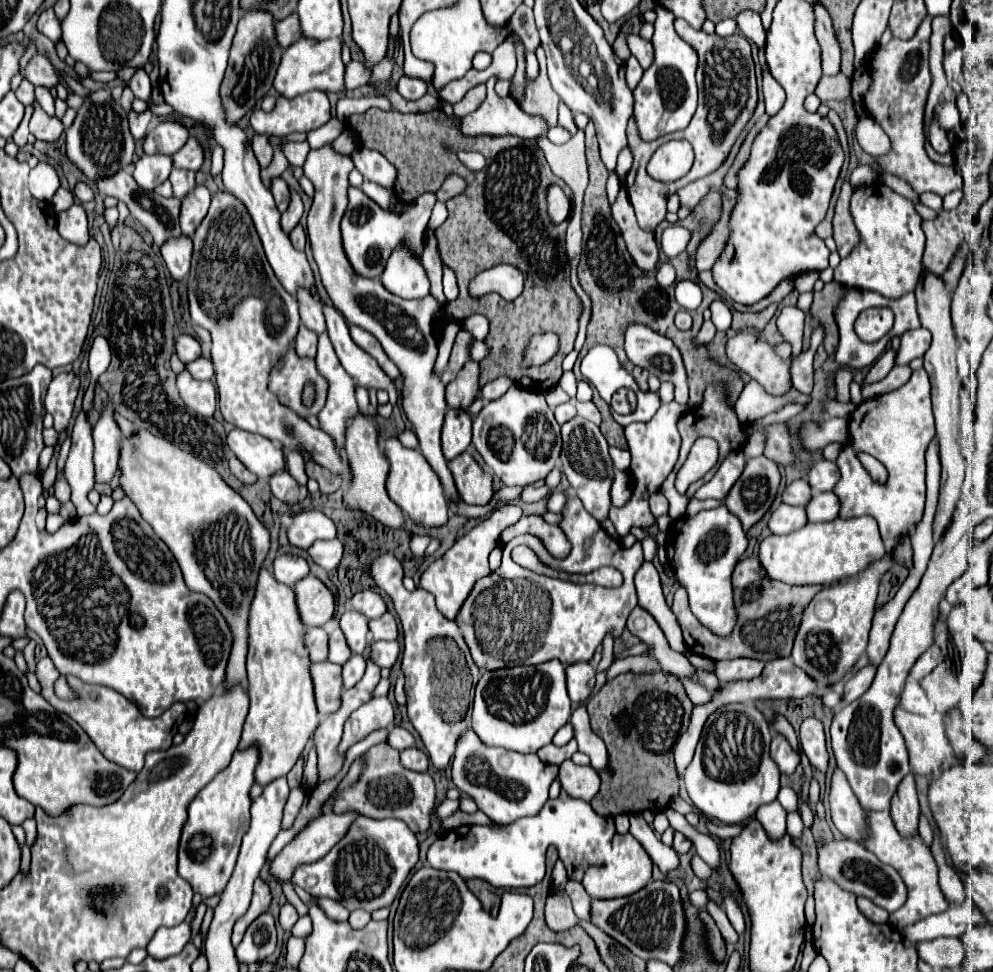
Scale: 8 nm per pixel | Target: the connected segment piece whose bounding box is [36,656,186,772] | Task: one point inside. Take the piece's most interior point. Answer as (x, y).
(124, 736)

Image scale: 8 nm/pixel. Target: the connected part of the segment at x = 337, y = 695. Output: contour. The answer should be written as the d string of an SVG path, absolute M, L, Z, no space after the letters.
M320 662L312 664L312 680L314 680L314 694L318 712L322 716L334 714L342 702L342 678L340 678L340 664Z

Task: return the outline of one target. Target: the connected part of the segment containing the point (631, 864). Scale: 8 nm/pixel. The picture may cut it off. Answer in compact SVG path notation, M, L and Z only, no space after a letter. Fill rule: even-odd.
M616 834L612 838L612 856L604 866L590 866L584 874L584 888L592 898L620 898L638 892L652 878L652 860L632 834Z

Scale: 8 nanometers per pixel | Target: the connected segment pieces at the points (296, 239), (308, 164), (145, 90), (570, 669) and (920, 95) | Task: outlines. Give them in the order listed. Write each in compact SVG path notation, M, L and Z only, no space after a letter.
M302 224L294 226L294 230L290 232L290 238L292 238L292 244L294 244L296 250L304 250L304 246L306 246L306 232L304 232Z
M324 144L318 150L310 150L306 162L304 162L304 176L314 184L314 204L308 214L308 238L312 244L314 260L320 268L322 284L332 298L334 306L342 312L342 316L368 332L372 332L378 342L384 346L386 354L392 358L392 362L400 368L404 382L402 382L402 406L412 422L416 436L420 440L420 450L430 462L430 466L436 470L436 474L442 480L442 486L446 490L448 498L456 496L452 474L446 466L446 458L440 448L440 426L444 424L446 414L446 398L444 398L444 386L438 376L432 374L434 360L438 354L436 340L432 336L430 324L432 314L442 310L442 304L428 294L428 298L418 300L404 300L396 298L396 294L390 294L384 290L382 282L378 278L364 278L352 270L352 264L348 264L348 256L344 254L342 246L342 234L340 234L340 220L344 216L344 210L348 206L348 174L354 170L352 158L346 154L340 154L332 148L332 144Z
M138 68L134 72L134 76L128 80L128 88L134 92L136 98L142 98L142 100L148 100L150 98L150 78L148 74L144 72L144 68Z
M576 662L566 666L568 678L568 696L574 704L584 704L592 696L596 684L596 670L588 662Z
M928 14L920 24L918 32L910 40L892 38L882 50L876 50L868 72L872 76L872 86L864 98L866 110L882 126L882 130L892 140L892 152L878 158L884 172L896 174L912 184L912 188L922 192L936 192L946 196L952 190L960 190L962 174L952 166L938 166L926 154L926 126L924 126L924 106L932 86L930 74L930 38L932 34L932 16Z

